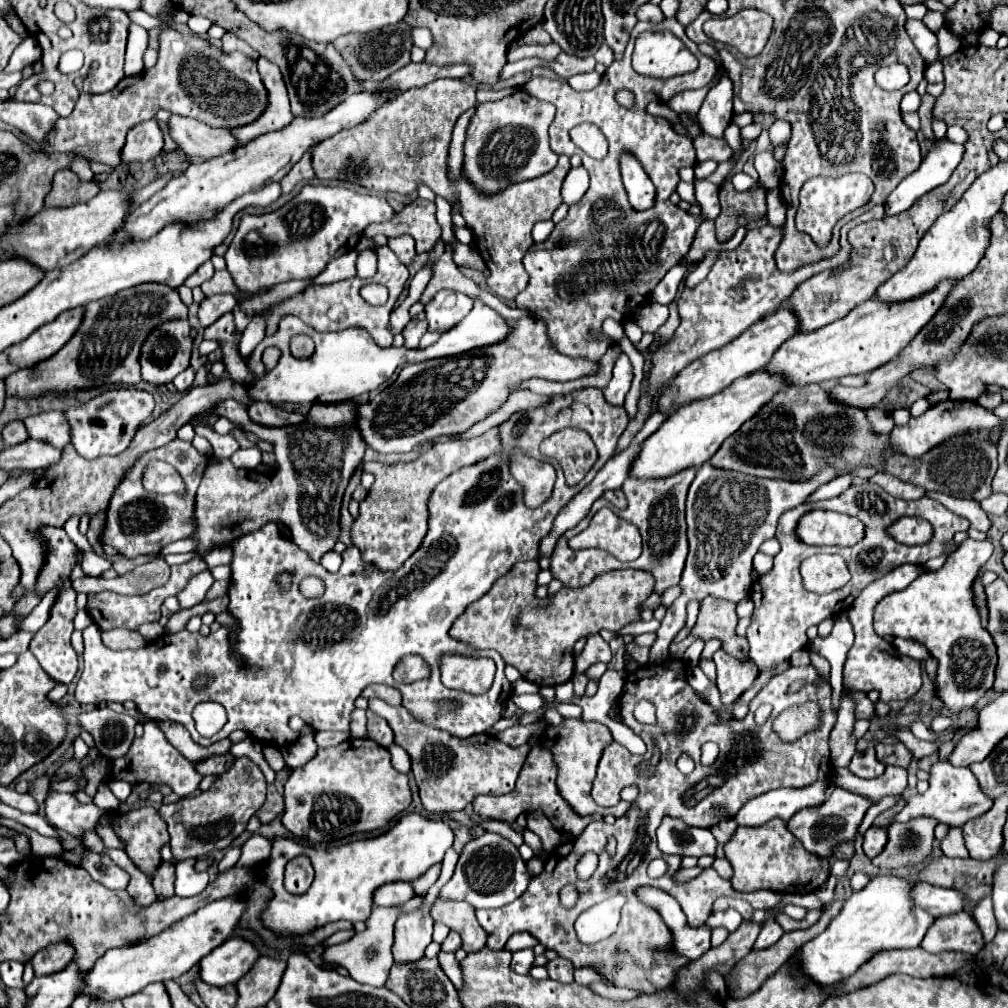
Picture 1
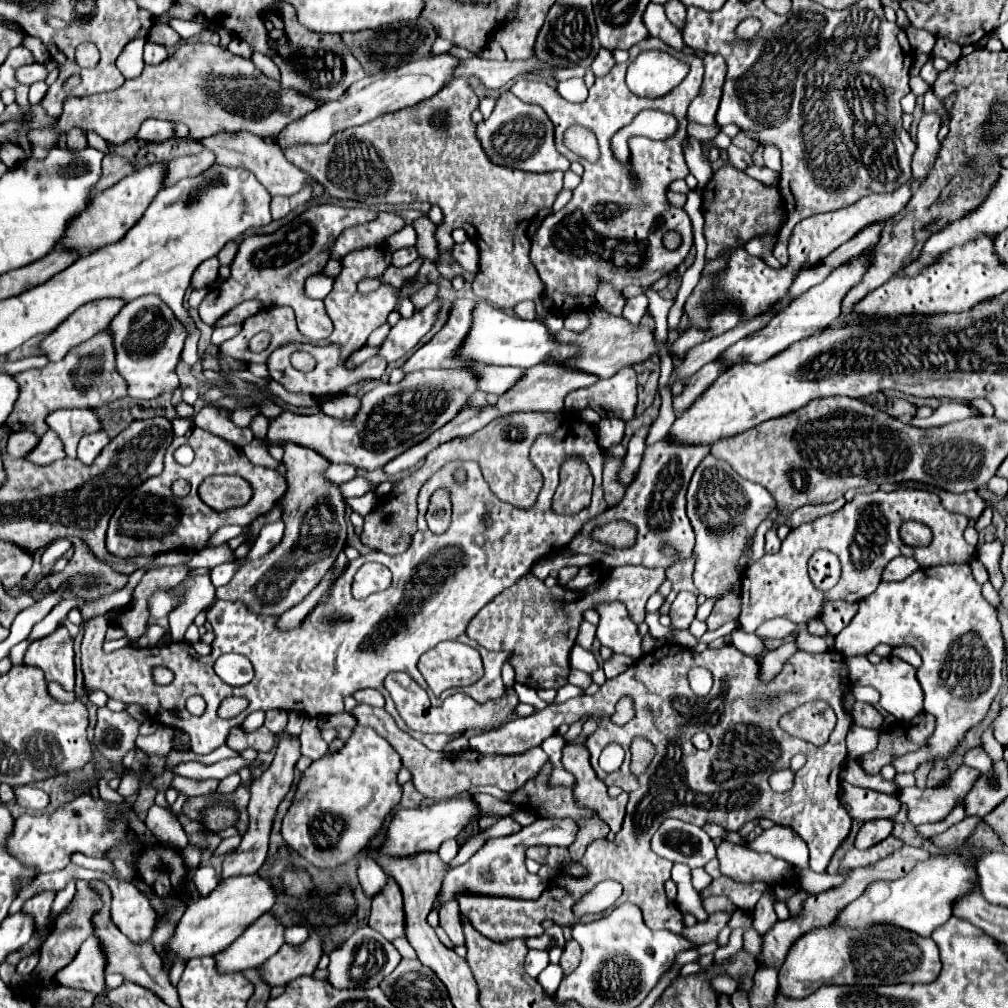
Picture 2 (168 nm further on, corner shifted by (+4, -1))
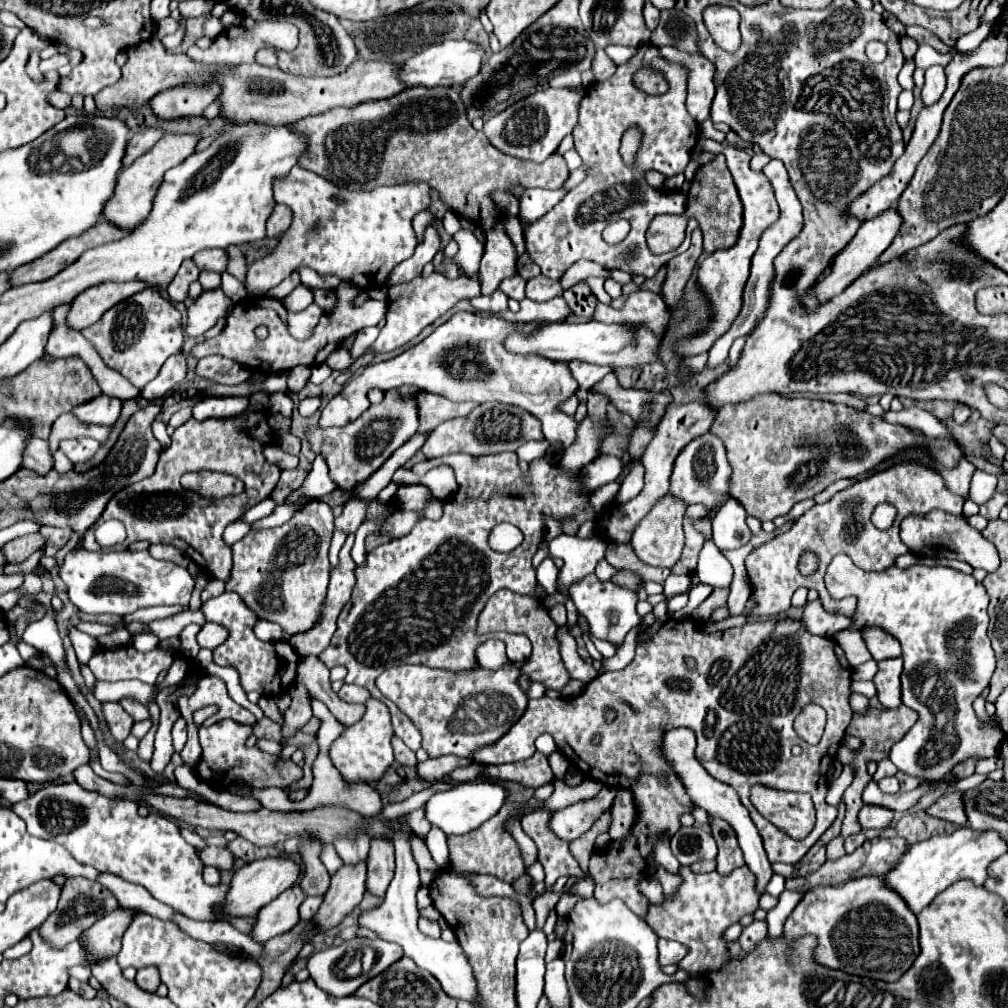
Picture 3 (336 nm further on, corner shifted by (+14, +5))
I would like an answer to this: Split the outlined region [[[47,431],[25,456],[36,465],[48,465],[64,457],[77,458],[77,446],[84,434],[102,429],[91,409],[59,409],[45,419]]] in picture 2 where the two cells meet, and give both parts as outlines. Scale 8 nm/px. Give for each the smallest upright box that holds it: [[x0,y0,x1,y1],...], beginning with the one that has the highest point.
[[45,409,102,458],[25,429,66,465]]

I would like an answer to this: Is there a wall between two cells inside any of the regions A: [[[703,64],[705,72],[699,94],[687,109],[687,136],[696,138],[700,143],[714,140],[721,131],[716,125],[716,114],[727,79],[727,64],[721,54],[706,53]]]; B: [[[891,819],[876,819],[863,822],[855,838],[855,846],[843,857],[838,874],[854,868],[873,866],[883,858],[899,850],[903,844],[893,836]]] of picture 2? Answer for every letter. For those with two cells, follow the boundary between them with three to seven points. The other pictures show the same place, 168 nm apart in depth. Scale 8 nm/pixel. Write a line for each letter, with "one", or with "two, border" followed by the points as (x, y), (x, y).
A: two, border (689, 121), (697, 121), (705, 126), (715, 125)
B: two, border (891, 833), (866, 849), (854, 847)

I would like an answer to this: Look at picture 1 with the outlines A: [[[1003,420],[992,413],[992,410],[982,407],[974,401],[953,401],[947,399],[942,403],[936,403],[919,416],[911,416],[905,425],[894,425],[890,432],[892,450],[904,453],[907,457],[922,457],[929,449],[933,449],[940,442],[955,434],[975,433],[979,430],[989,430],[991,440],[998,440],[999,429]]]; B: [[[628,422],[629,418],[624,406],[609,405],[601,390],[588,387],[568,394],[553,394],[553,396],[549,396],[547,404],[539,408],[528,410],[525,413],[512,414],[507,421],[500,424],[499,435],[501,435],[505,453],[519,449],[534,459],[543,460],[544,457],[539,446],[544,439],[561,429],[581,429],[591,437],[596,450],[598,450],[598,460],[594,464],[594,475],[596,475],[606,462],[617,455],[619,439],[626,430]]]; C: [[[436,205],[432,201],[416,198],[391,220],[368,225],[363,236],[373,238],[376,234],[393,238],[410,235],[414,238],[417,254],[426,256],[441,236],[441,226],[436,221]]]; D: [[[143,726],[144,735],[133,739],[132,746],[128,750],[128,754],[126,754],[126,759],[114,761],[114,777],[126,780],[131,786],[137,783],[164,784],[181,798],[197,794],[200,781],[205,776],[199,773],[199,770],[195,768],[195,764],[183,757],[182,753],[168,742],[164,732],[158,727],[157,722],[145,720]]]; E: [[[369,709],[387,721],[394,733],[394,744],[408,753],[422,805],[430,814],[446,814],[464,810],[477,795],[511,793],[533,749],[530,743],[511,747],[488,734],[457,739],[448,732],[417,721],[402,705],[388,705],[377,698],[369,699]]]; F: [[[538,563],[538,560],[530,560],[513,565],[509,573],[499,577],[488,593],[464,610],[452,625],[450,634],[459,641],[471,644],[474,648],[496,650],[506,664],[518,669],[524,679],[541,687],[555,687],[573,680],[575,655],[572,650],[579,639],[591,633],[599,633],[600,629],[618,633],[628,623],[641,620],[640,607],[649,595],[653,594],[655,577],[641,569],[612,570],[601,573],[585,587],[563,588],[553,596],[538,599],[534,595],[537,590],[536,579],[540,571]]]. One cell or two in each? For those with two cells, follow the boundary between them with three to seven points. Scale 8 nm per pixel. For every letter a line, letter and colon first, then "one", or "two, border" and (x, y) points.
A: one
B: one
C: one
D: one
E: one
F: one

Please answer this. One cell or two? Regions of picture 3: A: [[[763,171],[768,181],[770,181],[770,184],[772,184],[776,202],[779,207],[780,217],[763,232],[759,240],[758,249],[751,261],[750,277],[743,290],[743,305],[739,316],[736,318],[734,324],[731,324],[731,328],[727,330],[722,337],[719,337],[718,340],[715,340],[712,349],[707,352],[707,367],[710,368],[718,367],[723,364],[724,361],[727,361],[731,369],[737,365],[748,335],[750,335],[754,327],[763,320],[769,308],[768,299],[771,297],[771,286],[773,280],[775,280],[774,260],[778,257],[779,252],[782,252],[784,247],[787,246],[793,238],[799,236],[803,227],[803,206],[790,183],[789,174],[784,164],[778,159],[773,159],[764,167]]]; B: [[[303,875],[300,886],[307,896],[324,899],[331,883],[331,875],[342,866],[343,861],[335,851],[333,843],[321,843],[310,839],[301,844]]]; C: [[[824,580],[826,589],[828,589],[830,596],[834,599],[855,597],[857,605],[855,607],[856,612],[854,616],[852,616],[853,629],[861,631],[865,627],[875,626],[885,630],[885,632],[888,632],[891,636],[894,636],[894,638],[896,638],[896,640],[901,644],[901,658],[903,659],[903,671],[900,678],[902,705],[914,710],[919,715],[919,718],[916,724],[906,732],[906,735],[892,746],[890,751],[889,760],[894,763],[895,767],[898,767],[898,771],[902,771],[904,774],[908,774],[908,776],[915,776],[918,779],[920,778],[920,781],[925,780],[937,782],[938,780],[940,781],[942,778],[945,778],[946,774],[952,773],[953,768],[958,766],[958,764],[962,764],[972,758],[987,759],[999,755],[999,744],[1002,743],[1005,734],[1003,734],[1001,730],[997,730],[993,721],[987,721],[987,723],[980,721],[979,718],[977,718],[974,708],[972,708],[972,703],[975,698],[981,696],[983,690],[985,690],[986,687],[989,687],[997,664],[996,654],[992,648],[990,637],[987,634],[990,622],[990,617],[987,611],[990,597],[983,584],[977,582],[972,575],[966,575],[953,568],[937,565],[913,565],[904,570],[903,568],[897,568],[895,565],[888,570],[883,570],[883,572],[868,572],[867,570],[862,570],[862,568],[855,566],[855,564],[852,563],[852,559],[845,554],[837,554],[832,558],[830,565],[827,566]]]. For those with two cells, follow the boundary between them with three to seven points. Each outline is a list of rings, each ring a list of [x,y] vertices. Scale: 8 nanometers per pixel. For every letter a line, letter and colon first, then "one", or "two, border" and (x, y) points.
A: two, border (747, 336), (741, 335), (731, 344), (727, 350), (727, 360)
B: two, border (323, 843), (320, 846), (318, 856), (323, 866), (331, 874)
C: one

